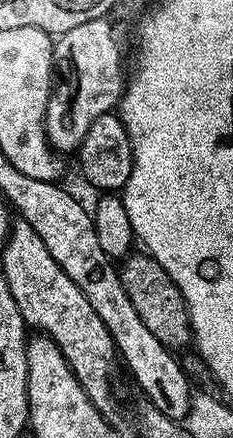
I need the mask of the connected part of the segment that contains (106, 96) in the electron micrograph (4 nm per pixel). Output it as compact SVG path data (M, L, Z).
M111 18L86 21L86 25L78 25L70 29L70 33L59 36L52 48L52 89L48 92L44 132L52 150L61 156L79 152L82 137L86 137L90 125L98 121L98 117L117 110L119 101L124 95L126 67L124 71L124 35L111 23Z

